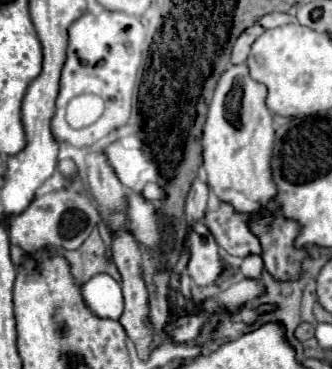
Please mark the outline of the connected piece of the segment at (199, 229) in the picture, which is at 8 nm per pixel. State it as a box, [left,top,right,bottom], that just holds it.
[189,221,229,287]

